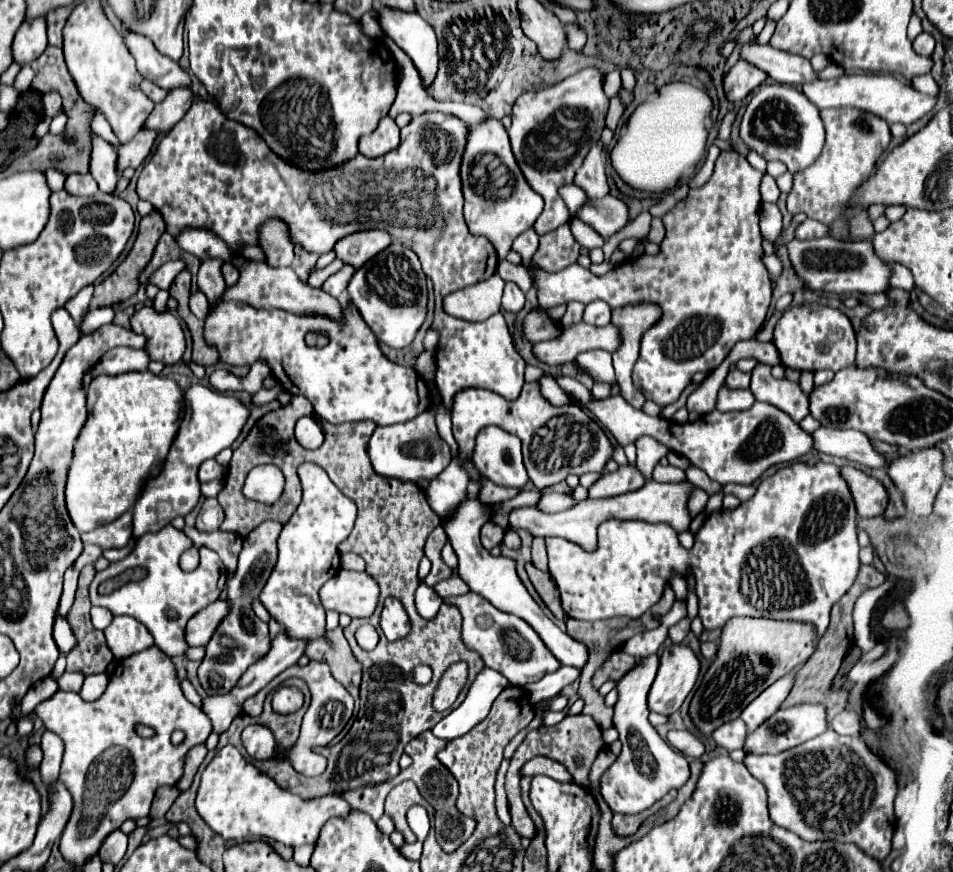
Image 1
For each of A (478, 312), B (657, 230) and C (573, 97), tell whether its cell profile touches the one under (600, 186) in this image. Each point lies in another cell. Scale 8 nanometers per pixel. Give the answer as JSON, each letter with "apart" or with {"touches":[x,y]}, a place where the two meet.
{"A":"apart","B":"apart","C":{"touches":[583,159]}}

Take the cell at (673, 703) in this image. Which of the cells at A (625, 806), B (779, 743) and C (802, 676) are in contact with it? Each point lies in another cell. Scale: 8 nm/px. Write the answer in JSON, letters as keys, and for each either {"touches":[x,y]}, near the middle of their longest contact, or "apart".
{"A":{"touches":[651,686]},"B":"apart","C":"apart"}

